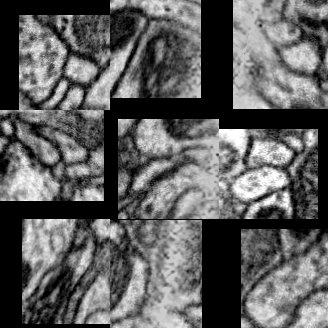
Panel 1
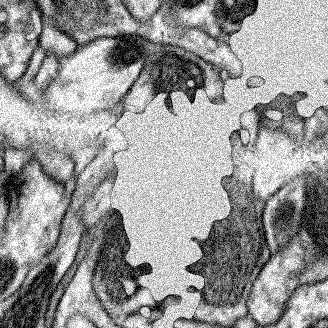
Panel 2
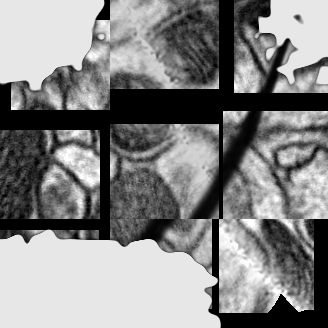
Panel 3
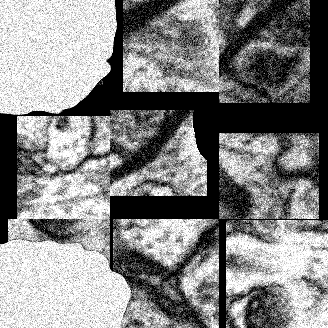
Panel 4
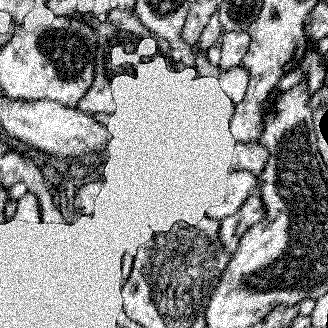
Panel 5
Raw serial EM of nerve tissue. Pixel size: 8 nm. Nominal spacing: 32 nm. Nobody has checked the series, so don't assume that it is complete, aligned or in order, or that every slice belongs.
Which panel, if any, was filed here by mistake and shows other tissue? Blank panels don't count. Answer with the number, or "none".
4

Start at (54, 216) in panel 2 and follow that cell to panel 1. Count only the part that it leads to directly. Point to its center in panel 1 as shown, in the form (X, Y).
(25, 183)

